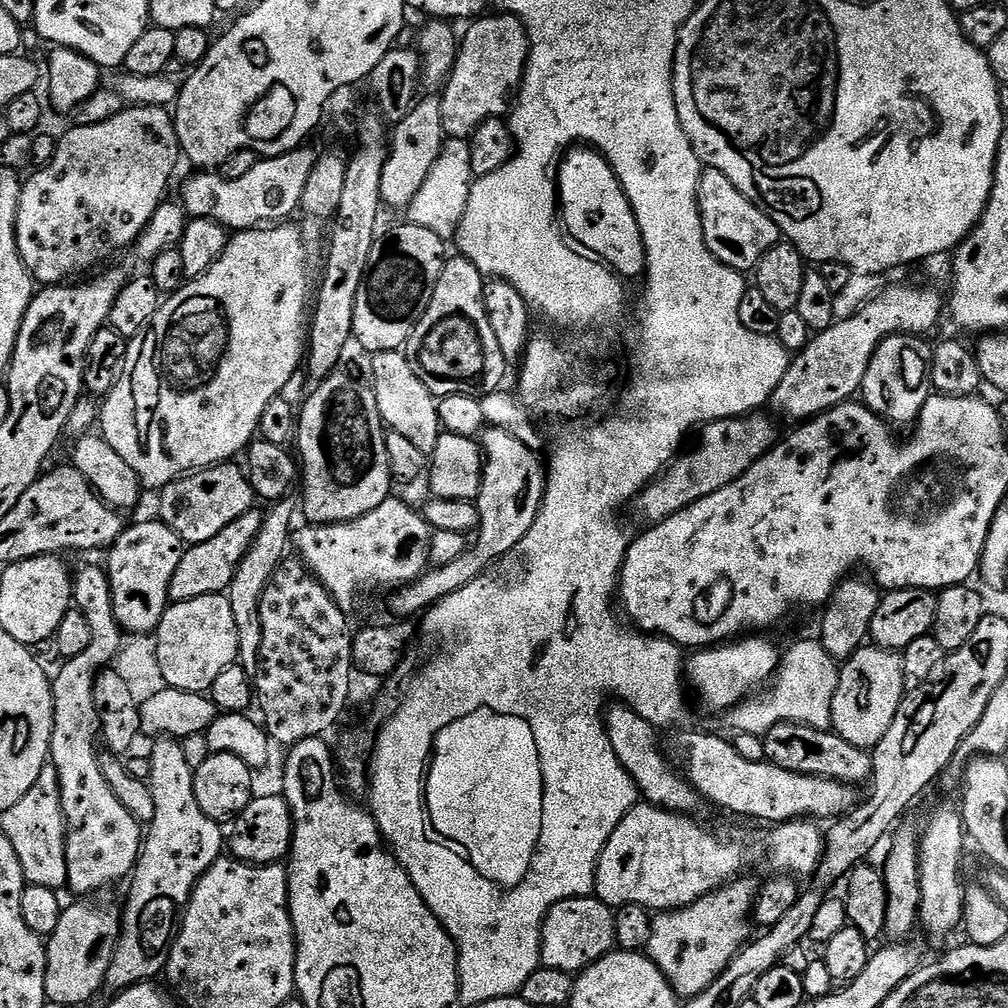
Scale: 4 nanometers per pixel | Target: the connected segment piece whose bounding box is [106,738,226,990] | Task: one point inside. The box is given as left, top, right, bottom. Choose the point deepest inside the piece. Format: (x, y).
(180, 844)

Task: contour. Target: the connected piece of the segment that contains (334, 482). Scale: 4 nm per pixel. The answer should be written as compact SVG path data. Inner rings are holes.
M337 370L326 379L319 381L315 385L316 388L312 392L312 397L301 407L298 412L298 445L300 444L300 452L298 451L298 460L302 465L302 488L304 484L304 504L302 500L302 516L304 512L305 521L308 524L345 524L351 520L362 518L362 514L370 514L370 510L374 510L378 506L382 506L382 502L386 502L392 495L392 487L394 481L392 478L392 467L388 461L386 454L386 442L384 441L385 427L384 421L380 418L378 410L378 402L376 396L372 392L371 387L365 386L361 381L355 380L344 371Z

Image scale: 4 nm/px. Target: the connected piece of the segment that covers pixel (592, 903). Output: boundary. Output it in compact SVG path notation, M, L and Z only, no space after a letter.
M576 896L555 904L540 926L540 962L543 967L579 974L616 948L613 909L592 896Z

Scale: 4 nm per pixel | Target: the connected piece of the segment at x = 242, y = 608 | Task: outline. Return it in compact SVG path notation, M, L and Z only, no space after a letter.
M292 498L277 500L266 512L262 526L254 538L252 547L242 558L242 562L236 567L234 578L227 590L230 610L234 610L234 626L238 626L238 663L246 674L255 677L260 669L260 647L262 646L262 614L260 613L260 596L268 584L268 579L275 572L276 567L284 563L286 553L290 548L290 541L294 536L292 528L292 515L297 515L298 504Z

